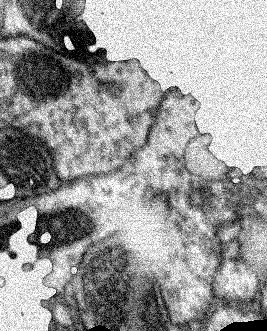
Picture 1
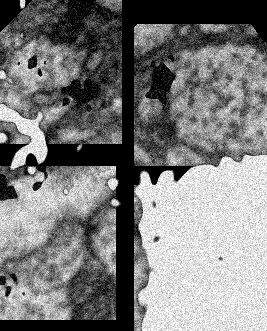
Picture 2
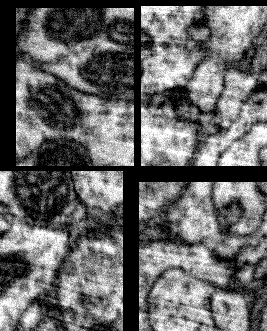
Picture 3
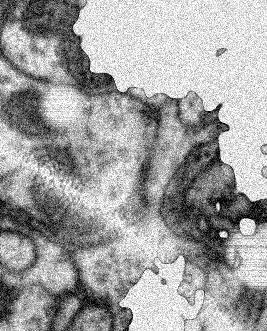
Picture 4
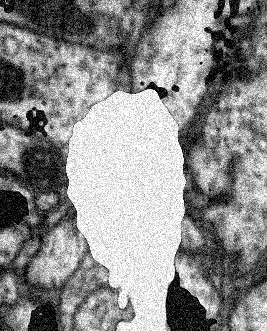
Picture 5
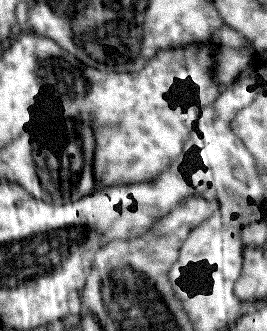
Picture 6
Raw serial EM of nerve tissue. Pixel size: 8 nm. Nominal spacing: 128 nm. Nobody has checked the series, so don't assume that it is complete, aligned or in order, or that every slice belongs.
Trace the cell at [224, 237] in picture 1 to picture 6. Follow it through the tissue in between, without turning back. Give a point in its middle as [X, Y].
[254, 235]

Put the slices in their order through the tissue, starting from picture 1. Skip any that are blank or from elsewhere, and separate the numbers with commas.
1, 6, 3, 4, 2, 5

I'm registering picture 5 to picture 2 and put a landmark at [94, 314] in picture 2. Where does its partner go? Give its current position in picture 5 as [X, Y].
[71, 24]

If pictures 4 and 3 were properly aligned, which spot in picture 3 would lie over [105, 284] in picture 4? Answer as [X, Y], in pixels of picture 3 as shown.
[70, 267]

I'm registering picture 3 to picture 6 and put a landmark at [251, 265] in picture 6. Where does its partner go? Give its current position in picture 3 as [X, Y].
[230, 323]

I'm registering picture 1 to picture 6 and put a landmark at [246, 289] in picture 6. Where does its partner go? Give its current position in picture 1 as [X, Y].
[224, 281]

